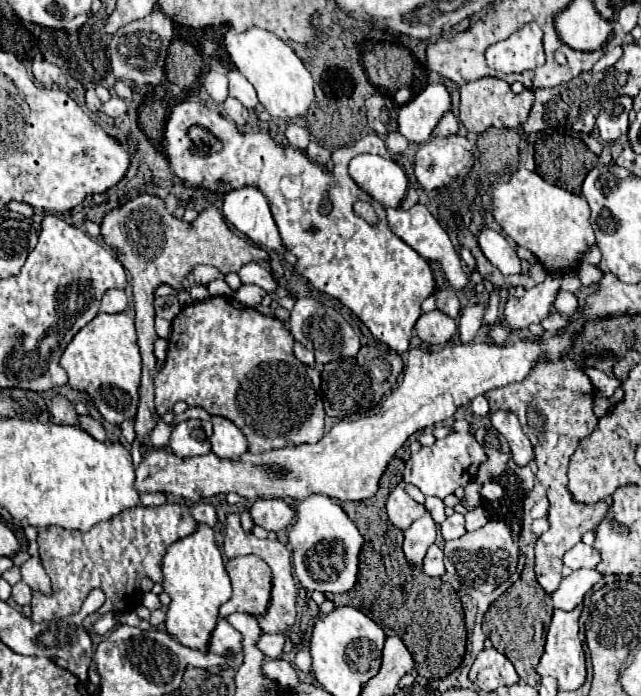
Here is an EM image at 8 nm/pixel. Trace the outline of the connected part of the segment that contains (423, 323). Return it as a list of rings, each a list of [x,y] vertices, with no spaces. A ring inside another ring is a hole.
[[[436,309],[430,313],[422,313],[414,331],[428,345],[446,345],[456,333],[456,321]]]

